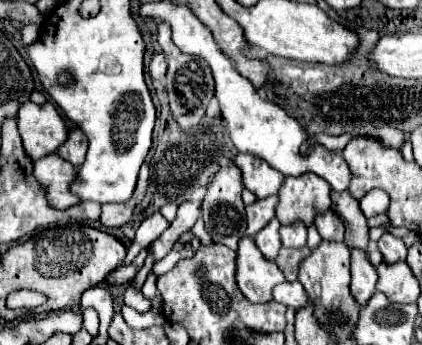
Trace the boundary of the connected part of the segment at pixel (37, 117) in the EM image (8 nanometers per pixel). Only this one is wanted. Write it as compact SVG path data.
M32 101L24 103L18 111L16 121L24 149L32 157L32 161L56 153L68 139L68 127L62 115L58 115L56 105L50 101L42 107Z

